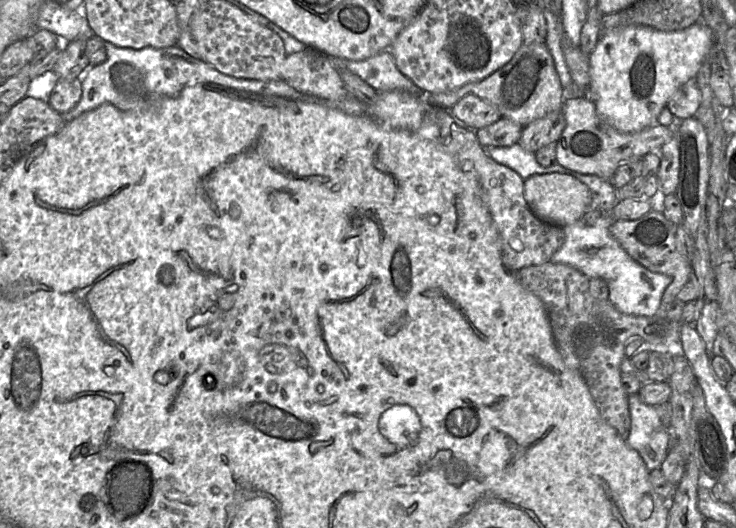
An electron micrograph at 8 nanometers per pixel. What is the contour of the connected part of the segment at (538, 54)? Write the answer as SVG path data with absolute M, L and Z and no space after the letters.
M546 42L522 43L506 65L485 79L467 84L459 89L428 94L428 101L436 107L450 109L460 99L470 94L493 104L500 112L501 118L513 120L523 127L534 120L561 110L564 101L563 86Z

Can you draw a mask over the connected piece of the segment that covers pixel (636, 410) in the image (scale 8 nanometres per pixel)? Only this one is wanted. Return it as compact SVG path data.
M639 393L629 395L628 401L631 428L626 442L640 454L649 471L660 469L671 446L671 431L663 425L658 407L644 403Z

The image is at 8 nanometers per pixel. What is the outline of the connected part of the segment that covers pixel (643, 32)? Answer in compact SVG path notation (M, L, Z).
M702 22L676 31L629 25L603 34L589 56L590 89L598 115L624 133L655 125L676 90L696 76L714 44L712 29Z

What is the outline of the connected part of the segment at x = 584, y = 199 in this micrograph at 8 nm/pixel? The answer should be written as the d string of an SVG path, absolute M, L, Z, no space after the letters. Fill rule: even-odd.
M559 173L537 174L524 181L524 198L530 210L548 224L566 226L580 220L592 201L590 189L571 176Z

